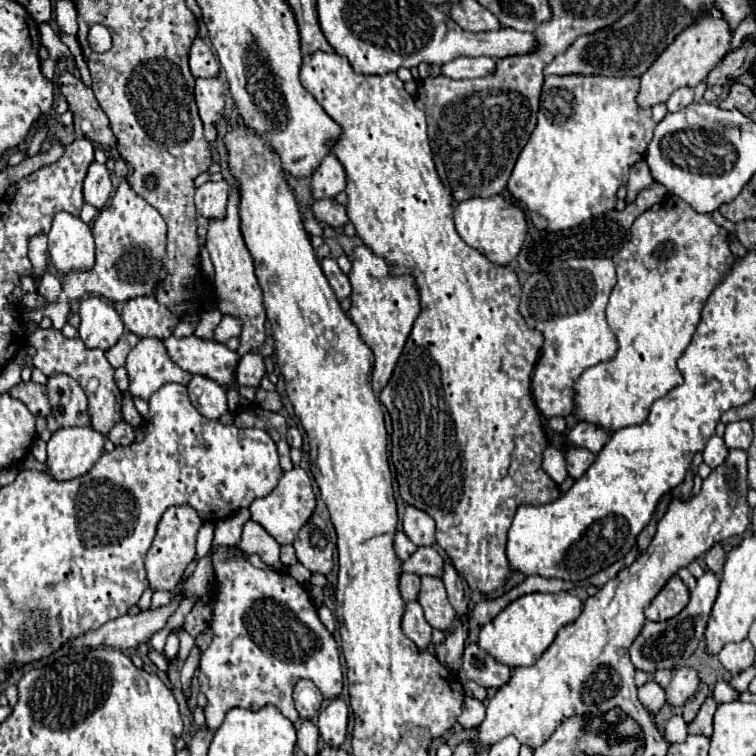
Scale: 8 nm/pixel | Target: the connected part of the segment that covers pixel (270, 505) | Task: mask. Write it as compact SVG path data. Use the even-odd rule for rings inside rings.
M293 467L291 471L281 473L277 487L269 495L253 499L253 503L249 505L249 511L251 511L251 519L259 523L269 535L273 535L279 545L287 545L287 543L293 543L299 529L309 521L309 517L315 511L315 505L317 501L315 501L315 493L307 471L301 467Z

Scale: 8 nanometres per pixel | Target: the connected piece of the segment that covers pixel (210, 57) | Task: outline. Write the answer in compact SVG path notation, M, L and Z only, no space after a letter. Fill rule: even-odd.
M197 37L191 45L189 65L191 65L193 77L217 77L217 71L219 71L217 57L201 37Z

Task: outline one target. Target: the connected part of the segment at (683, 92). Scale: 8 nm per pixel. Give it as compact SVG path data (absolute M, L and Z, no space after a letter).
M681 87L675 89L673 95L667 99L669 111L679 111L679 107L687 107L693 103L693 87Z

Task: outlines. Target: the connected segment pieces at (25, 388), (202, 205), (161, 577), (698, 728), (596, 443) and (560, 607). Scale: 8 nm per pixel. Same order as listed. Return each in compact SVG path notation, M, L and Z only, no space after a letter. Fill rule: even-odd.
M21 381L9 393L13 397L21 399L27 405L27 409L37 417L47 417L51 413L51 405L47 399L47 387L45 385L39 385L33 381Z
M207 181L195 189L195 207L197 211L211 219L223 215L223 207L227 205L229 185L225 181Z
M187 505L169 507L163 513L163 517L157 525L155 539L153 539L153 543L147 551L147 557L145 557L147 579L149 579L149 585L153 591L173 591L177 587L187 565L195 557L195 541L197 541L197 531L201 525L203 525L201 517L195 513L195 509L191 509Z
M707 697L705 703L701 705L701 709L697 711L695 719L691 723L687 723L689 733L709 737L713 733L713 713L715 713L715 709L717 709L717 703L711 697Z
M579 421L571 431L567 431L567 439L571 439L571 443L583 443L583 447L591 447L591 451L599 453L611 439L611 431L589 421Z
M529 593L509 603L493 621L485 623L479 633L479 647L495 655L507 667L529 667L553 643L559 627L575 621L583 609L579 597L559 593Z

